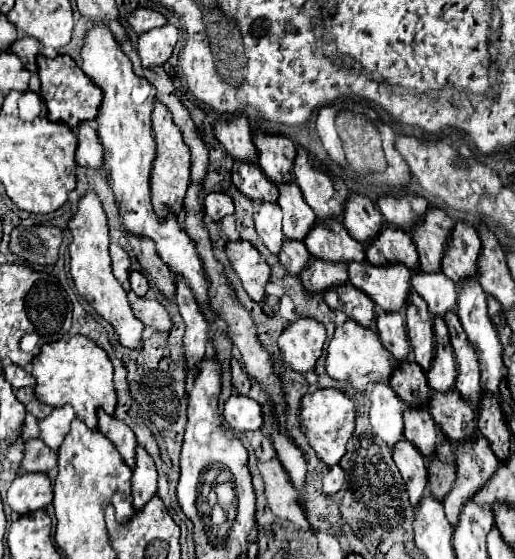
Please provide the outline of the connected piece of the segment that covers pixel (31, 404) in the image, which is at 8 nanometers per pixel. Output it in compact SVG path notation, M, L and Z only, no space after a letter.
M20 388L20 390L16 390L16 398L26 406L26 410L30 412L30 414L34 414L36 418L46 418L50 412L52 412L52 408L50 406L44 406L42 402L38 402L38 398L34 396L34 388Z

